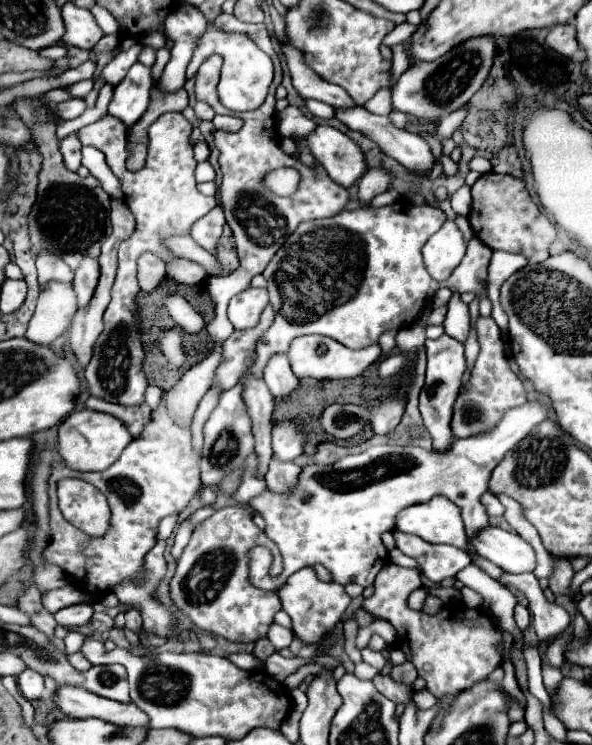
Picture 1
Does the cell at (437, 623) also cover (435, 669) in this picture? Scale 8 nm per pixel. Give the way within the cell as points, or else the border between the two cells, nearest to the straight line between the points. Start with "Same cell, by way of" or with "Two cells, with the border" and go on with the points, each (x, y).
Same cell, by way of (437, 645)

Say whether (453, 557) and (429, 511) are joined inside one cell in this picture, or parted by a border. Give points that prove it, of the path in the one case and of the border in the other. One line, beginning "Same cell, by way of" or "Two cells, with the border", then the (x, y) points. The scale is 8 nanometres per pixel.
Two cells, with the border (395, 529), (407, 532), (408, 534), (415, 534), (422, 538), (422, 540), (430, 542), (430, 544), (447, 544), (468, 550)

